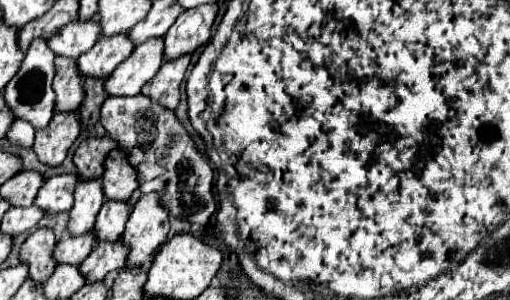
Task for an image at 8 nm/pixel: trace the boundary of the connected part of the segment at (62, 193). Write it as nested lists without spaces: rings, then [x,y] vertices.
[[[57,174],[51,176],[39,188],[35,198],[35,206],[39,206],[47,216],[69,212],[73,206],[73,190],[77,186],[77,174]]]

